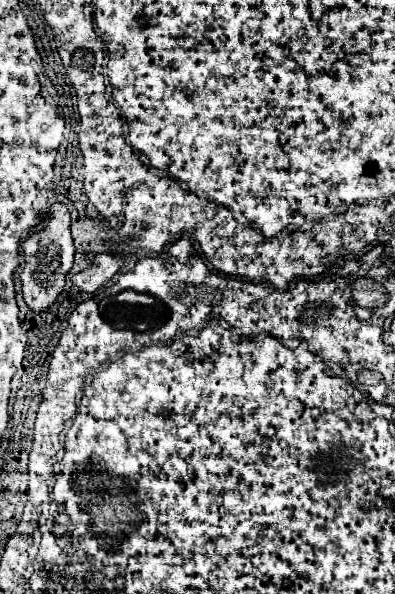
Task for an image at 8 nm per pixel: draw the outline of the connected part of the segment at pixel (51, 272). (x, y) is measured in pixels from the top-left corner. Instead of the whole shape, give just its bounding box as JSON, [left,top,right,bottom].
[20,204,74,314]

